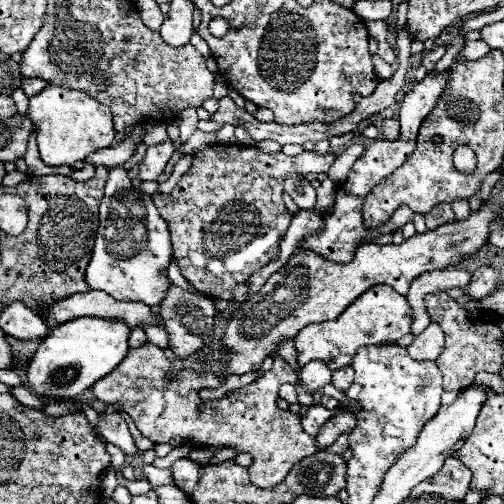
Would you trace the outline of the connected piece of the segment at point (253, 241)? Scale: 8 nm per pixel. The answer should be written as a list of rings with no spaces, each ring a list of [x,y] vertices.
[[[214,144],[194,154],[194,162],[190,170],[178,180],[176,188],[170,194],[154,194],[152,200],[160,212],[160,216],[170,226],[174,256],[178,258],[178,266],[182,276],[202,294],[214,296],[220,300],[230,300],[232,288],[236,284],[244,284],[252,272],[266,266],[280,252],[280,240],[290,224],[290,210],[282,200],[282,180],[290,174],[307,175],[326,174],[334,162],[334,154],[328,152],[320,156],[316,152],[302,152],[296,158],[290,158],[282,152],[266,154],[258,148],[248,146],[226,146]]]

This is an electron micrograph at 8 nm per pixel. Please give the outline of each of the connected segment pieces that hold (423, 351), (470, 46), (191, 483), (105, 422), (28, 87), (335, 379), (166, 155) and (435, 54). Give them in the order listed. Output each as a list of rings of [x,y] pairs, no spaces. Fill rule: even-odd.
[[[430,324],[422,334],[414,338],[408,346],[408,354],[414,360],[436,360],[444,348],[444,332],[438,324]]]
[[[478,40],[478,42],[466,42],[464,50],[460,52],[458,60],[478,60],[482,56],[486,56],[490,52],[488,44],[484,40]]]
[[[180,458],[174,466],[172,466],[172,474],[174,474],[174,480],[178,484],[178,488],[184,492],[184,494],[192,494],[196,484],[198,484],[198,476],[200,476],[200,466],[186,460],[186,458]]]
[[[100,414],[96,430],[110,444],[118,446],[126,456],[138,456],[138,448],[134,446],[134,440],[128,432],[128,426],[120,414]]]
[[[32,78],[32,80],[22,80],[22,90],[24,90],[24,94],[30,98],[30,96],[36,96],[42,88],[46,86],[46,82],[42,82],[42,80],[38,80],[38,78]]]
[[[352,366],[340,368],[340,370],[336,370],[336,372],[332,374],[332,384],[334,384],[338,390],[342,390],[342,392],[346,392],[346,390],[350,388],[352,380],[354,380],[354,370],[352,370]]]
[[[166,138],[164,142],[160,142],[156,146],[150,146],[144,162],[140,164],[138,178],[140,180],[156,180],[156,176],[160,176],[164,172],[164,168],[168,164],[168,160],[172,158],[174,150],[176,150],[176,146],[170,138]]]
[[[438,46],[438,48],[434,48],[434,50],[430,50],[430,52],[426,52],[426,54],[424,54],[422,64],[426,66],[426,70],[428,70],[428,72],[432,72],[432,70],[434,70],[436,62],[444,56],[444,52],[446,52],[446,46]]]

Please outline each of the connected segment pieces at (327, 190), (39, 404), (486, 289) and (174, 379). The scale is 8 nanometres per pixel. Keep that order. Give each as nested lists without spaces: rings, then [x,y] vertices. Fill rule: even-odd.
[[[326,178],[326,180],[316,188],[316,194],[318,194],[316,210],[320,210],[320,212],[324,214],[324,212],[332,206],[332,202],[334,202],[334,192],[336,192],[336,184]]]
[[[18,386],[18,388],[12,388],[12,394],[26,406],[30,408],[36,408],[36,410],[42,410],[44,408],[44,402],[42,398],[38,398],[38,394],[34,394],[28,386]]]
[[[482,266],[472,274],[470,284],[466,286],[464,294],[468,294],[474,300],[482,300],[486,296],[490,296],[496,290],[496,282],[498,282],[498,272],[490,266]]]
[[[144,344],[140,348],[130,348],[128,356],[124,358],[122,364],[118,364],[118,368],[114,368],[108,376],[104,376],[102,380],[98,380],[92,390],[94,390],[94,396],[106,404],[114,404],[114,402],[120,402],[122,404],[122,410],[134,420],[136,428],[146,436],[150,438],[154,444],[158,442],[168,442],[170,438],[176,438],[180,436],[184,442],[192,444],[192,446],[216,446],[216,444],[222,444],[222,446],[230,446],[230,448],[236,448],[238,452],[248,452],[254,456],[254,464],[248,468],[250,472],[250,482],[254,482],[258,488],[272,488],[276,486],[278,482],[284,480],[284,476],[290,472],[290,468],[316,452],[316,442],[312,436],[308,436],[304,430],[302,430],[302,424],[300,424],[300,416],[292,414],[292,412],[282,412],[278,406],[276,406],[276,400],[278,400],[278,388],[280,384],[284,382],[290,382],[290,384],[298,384],[298,372],[288,364],[284,362],[280,356],[274,358],[274,364],[270,370],[266,370],[256,382],[248,384],[242,388],[242,392],[232,392],[228,394],[226,398],[222,400],[202,400],[198,396],[198,390],[200,388],[214,388],[218,384],[224,382],[222,376],[214,376],[214,374],[198,374],[194,370],[180,370],[176,374],[172,374],[172,362],[162,354],[162,348],[158,348],[156,344]],[[198,404],[204,404],[202,410],[198,410]]]

